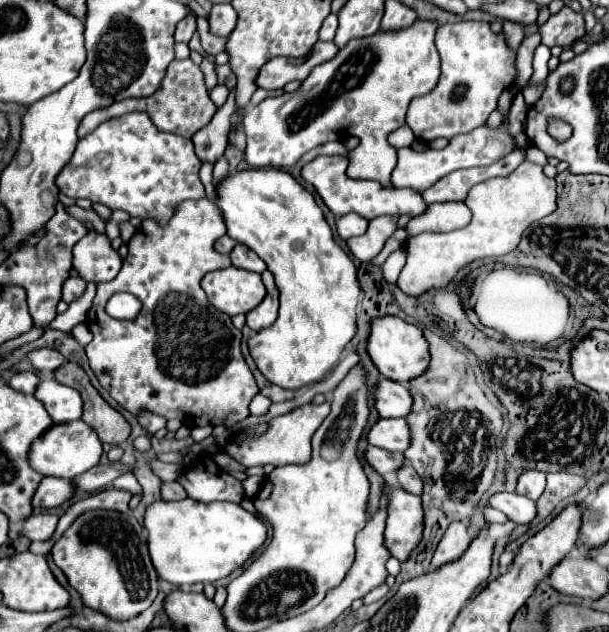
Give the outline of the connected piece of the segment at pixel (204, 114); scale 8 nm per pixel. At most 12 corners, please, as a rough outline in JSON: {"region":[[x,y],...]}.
{"region":[[174,59],[156,95],[122,99],[91,112],[146,111],[160,131],[190,139],[216,113],[200,67]]}

